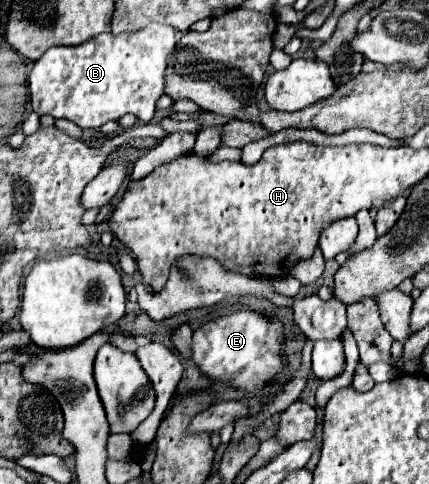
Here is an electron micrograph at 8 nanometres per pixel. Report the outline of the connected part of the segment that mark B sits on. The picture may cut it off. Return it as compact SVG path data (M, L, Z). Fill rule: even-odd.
M149 24L137 32L123 32L123 34L99 34L97 38L87 40L79 46L55 46L49 48L41 60L35 62L29 74L29 92L33 110L39 116L53 116L53 118L67 118L75 122L79 128L99 128L109 120L119 120L125 114L135 114L139 122L151 122L155 114L155 104L163 96L163 74L167 68L167 58L175 48L175 30L167 24Z

